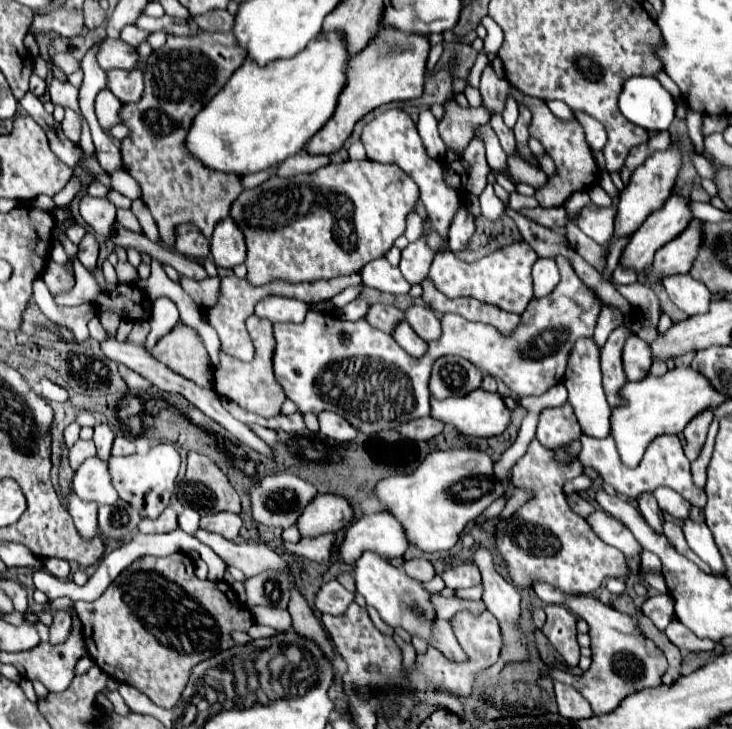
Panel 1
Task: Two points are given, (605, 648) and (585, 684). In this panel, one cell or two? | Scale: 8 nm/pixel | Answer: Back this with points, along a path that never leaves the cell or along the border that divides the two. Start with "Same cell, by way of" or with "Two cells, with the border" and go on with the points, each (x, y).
Same cell, by way of (599, 666)

